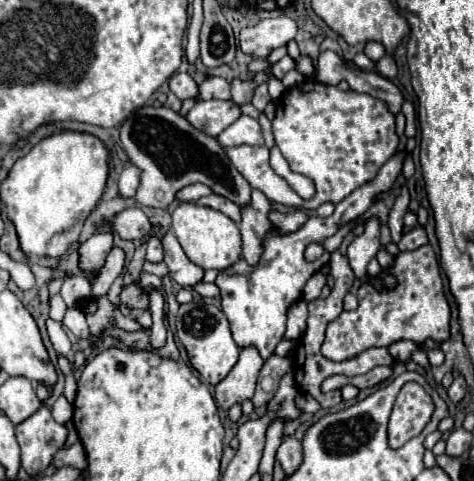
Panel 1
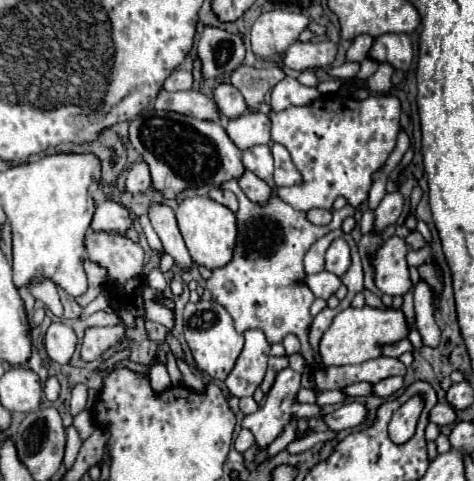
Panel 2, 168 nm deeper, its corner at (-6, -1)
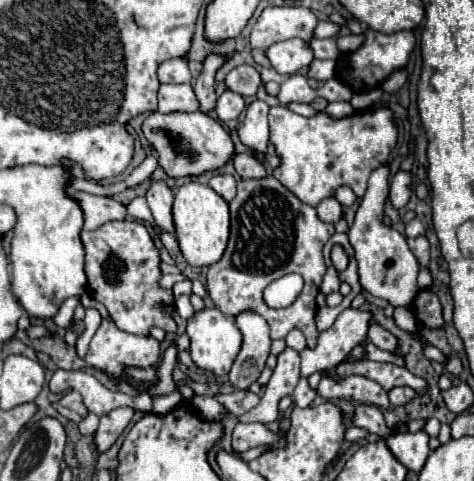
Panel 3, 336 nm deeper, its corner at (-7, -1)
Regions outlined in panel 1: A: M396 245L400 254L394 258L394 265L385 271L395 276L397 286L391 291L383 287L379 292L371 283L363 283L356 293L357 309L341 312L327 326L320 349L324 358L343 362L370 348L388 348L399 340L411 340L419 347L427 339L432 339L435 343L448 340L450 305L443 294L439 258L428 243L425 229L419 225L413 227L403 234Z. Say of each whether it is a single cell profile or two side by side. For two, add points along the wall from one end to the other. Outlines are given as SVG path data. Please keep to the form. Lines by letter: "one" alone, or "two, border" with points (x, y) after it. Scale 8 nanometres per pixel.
A: two, border (427, 243), (415, 249), (400, 252)

